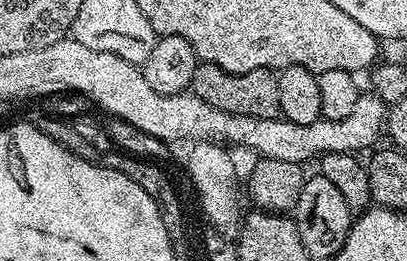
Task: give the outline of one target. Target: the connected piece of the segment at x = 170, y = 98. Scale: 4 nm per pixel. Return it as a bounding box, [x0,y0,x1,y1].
[65,48,389,164]

